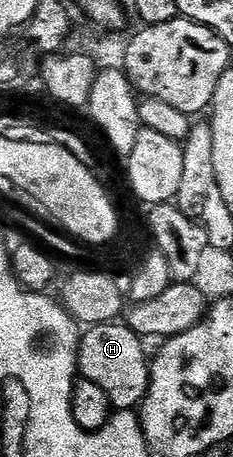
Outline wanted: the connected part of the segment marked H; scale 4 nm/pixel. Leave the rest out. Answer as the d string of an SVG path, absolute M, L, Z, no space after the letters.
M124 321L97 323L83 332L78 352L79 374L100 386L116 411L139 408L148 393L150 355L144 352L144 343L145 340L134 334Z

